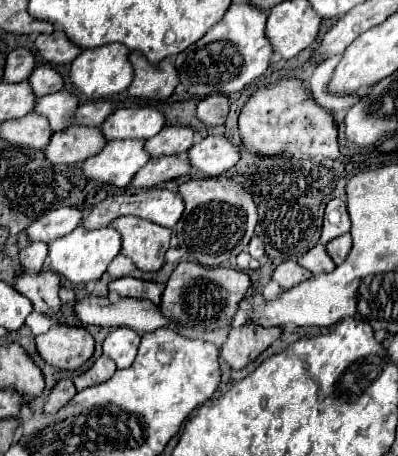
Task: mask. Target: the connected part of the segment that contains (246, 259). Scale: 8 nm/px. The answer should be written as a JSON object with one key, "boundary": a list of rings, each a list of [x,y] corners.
{"boundary":[[[241,252],[239,256],[237,256],[237,266],[241,268],[241,270],[257,270],[259,268],[259,260],[255,260],[255,258],[251,258],[247,252]]]}

